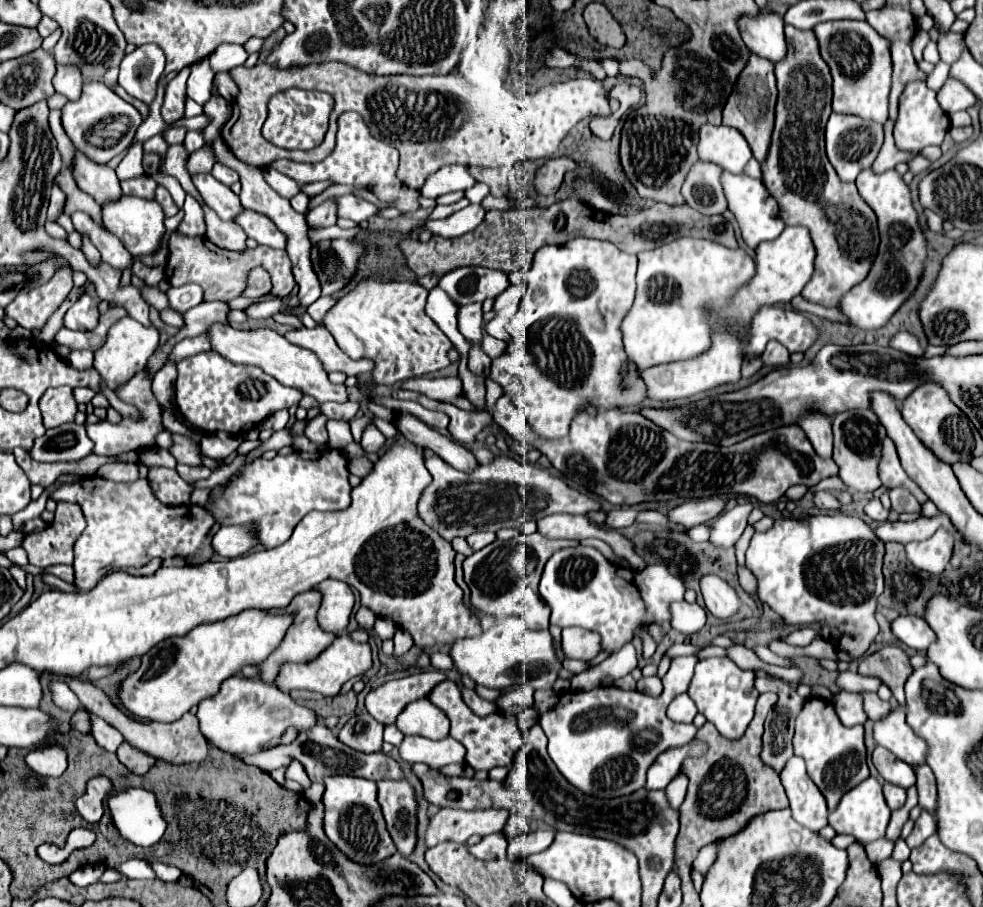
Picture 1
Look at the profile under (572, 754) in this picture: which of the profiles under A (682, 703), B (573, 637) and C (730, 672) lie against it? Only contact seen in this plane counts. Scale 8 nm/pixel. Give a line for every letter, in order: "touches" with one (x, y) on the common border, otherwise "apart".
A: touches (670, 717)
B: apart
C: touches (692, 675)

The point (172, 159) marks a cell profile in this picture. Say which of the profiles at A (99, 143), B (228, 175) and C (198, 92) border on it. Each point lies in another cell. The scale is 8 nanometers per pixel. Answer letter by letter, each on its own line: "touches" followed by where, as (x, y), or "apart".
A: apart
B: apart
C: apart

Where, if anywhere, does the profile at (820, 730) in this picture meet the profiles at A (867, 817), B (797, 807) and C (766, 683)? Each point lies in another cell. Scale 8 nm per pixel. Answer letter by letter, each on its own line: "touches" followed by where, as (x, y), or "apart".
A: touches (847, 791)
B: touches (813, 781)
C: touches (794, 728)

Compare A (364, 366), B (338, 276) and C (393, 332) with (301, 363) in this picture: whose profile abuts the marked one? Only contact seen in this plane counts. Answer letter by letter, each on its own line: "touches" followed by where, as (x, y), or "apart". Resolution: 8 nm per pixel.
A: touches (309, 350)
B: apart
C: apart

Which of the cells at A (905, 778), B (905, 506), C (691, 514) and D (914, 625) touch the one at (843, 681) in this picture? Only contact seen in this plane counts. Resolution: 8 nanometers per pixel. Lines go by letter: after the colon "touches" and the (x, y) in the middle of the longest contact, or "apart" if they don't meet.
A: apart
B: apart
C: apart
D: apart

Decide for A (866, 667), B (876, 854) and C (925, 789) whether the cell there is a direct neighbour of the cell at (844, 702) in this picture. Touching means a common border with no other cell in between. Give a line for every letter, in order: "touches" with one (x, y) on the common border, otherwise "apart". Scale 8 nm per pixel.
A: apart
B: apart
C: apart

